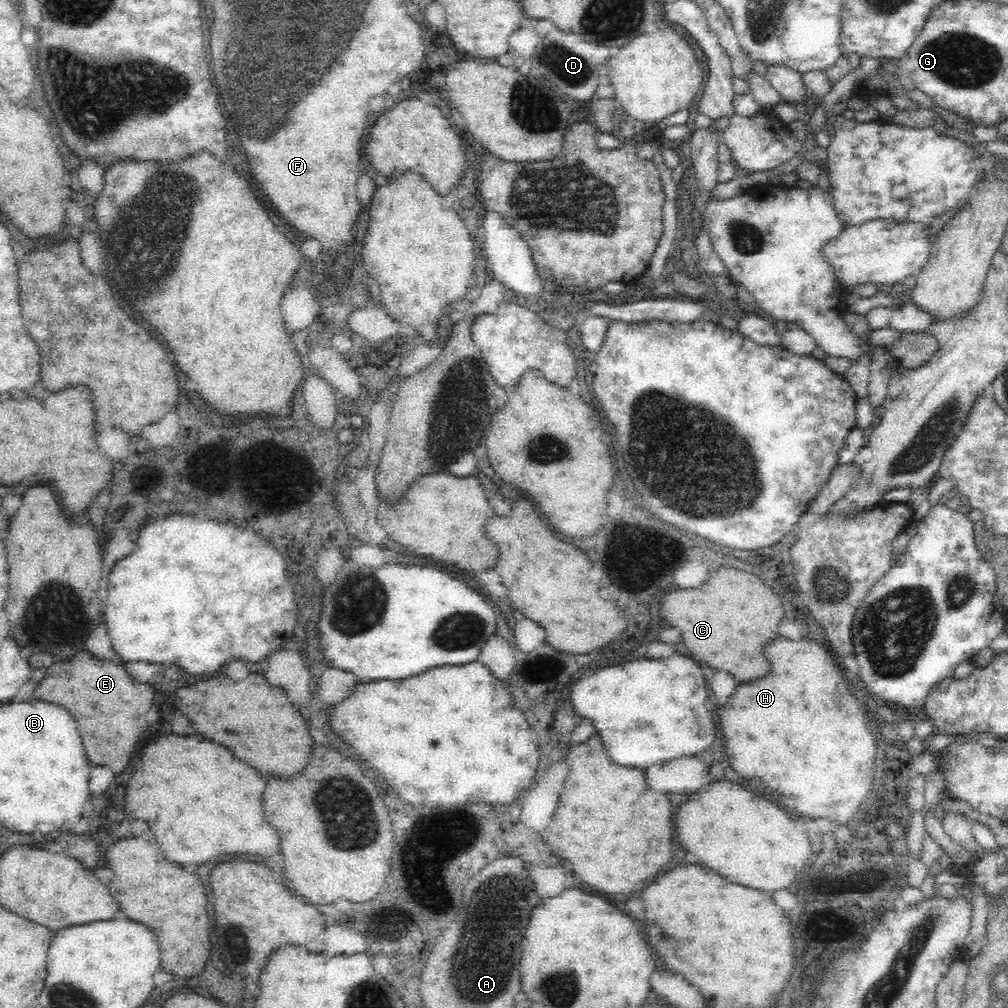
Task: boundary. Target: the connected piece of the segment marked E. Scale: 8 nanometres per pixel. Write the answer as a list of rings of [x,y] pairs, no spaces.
[[[76,652],[70,660],[54,662],[47,668],[32,697],[62,704],[78,724],[90,764],[108,764],[118,774],[126,768],[138,748],[138,738],[148,728],[152,694],[154,688],[132,680],[122,664],[98,660],[88,652]]]

